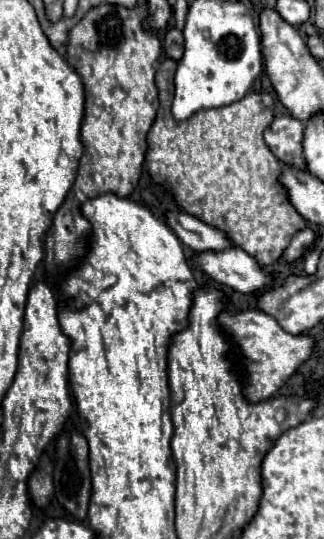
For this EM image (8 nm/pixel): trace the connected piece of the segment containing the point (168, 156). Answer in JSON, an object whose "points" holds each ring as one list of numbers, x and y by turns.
{"points":[[174,59,162,61,156,73,160,109,146,137,150,177,156,183,168,183,186,213,226,231,260,265,276,263,292,235,306,227,306,221,292,207,280,183,282,165,262,139,264,129,274,119,272,97,268,93,248,93,232,105,198,111,186,121,176,121,170,113,174,73]]}

